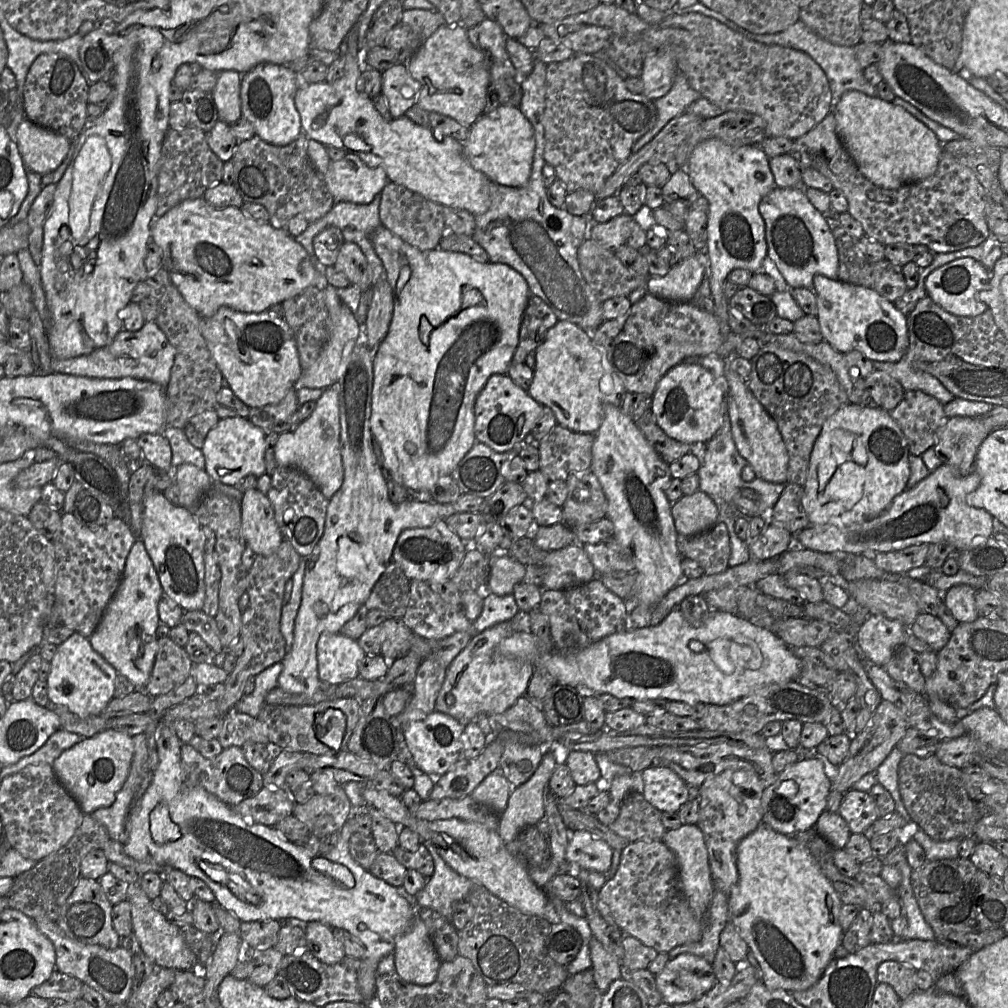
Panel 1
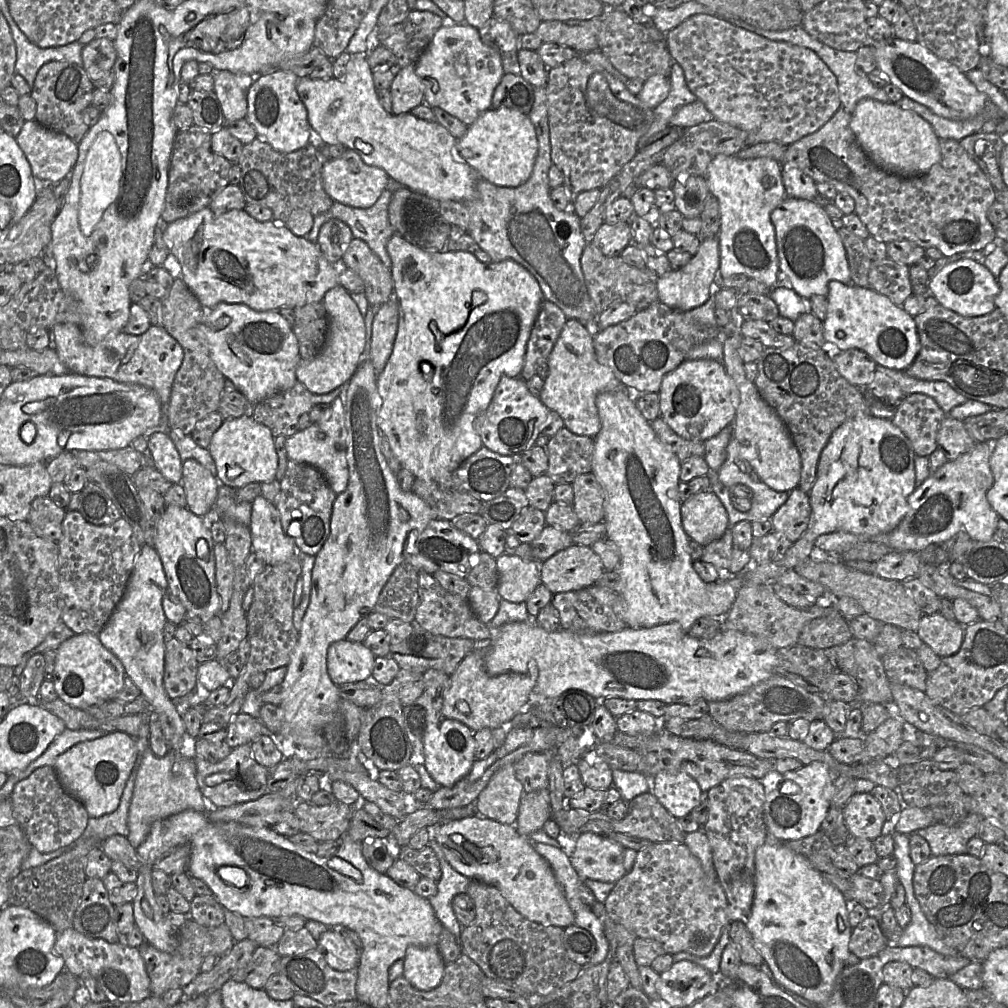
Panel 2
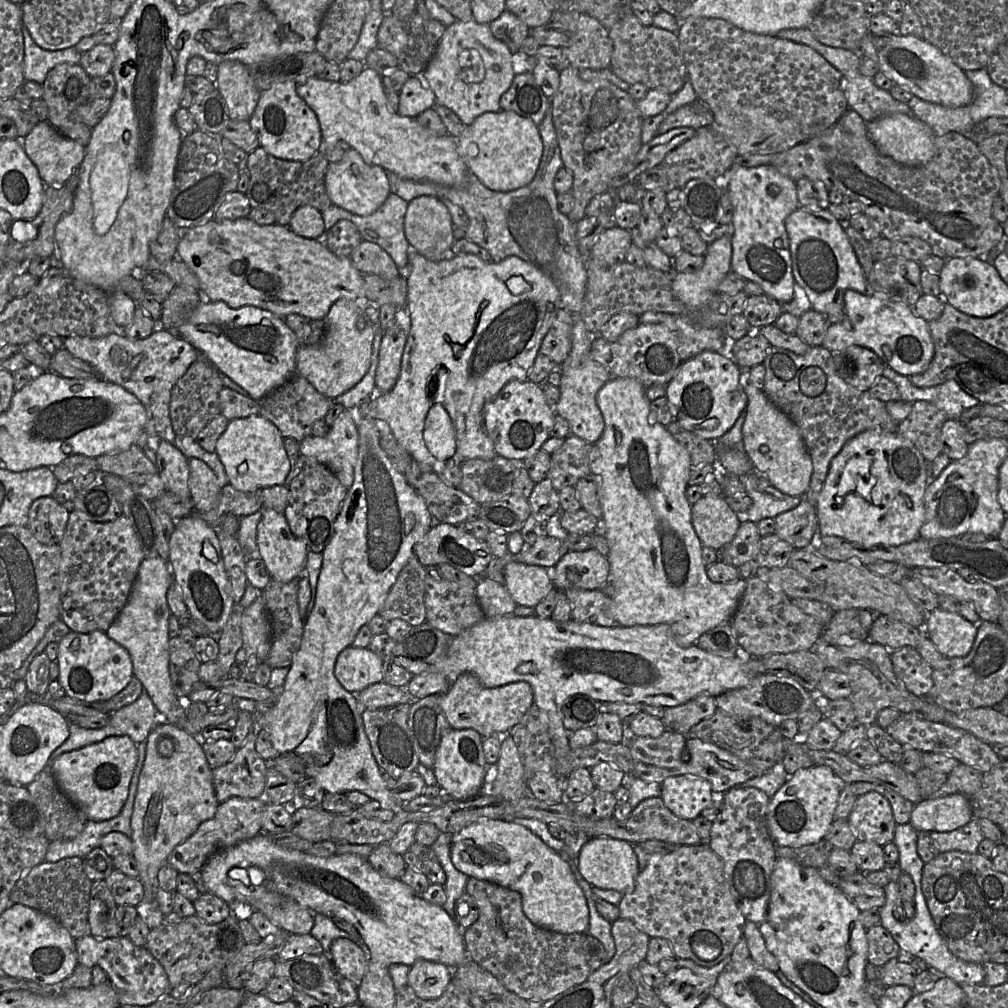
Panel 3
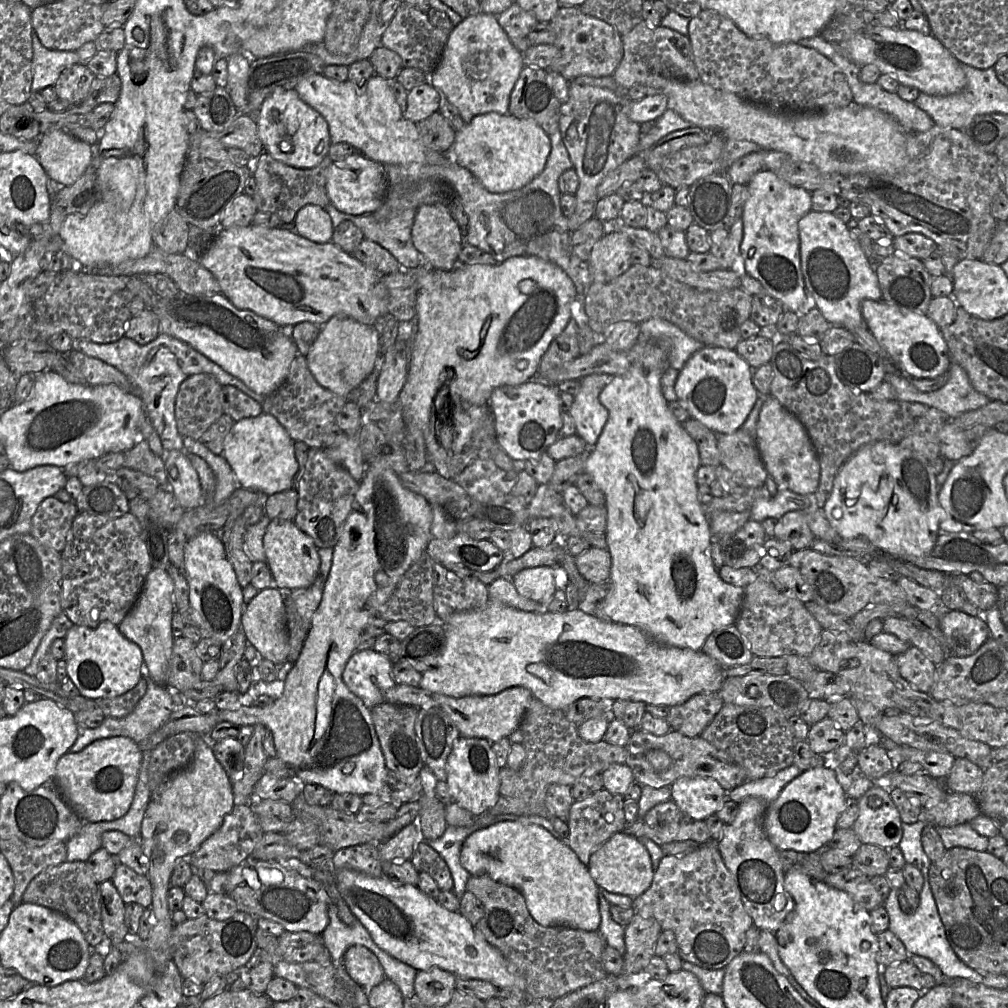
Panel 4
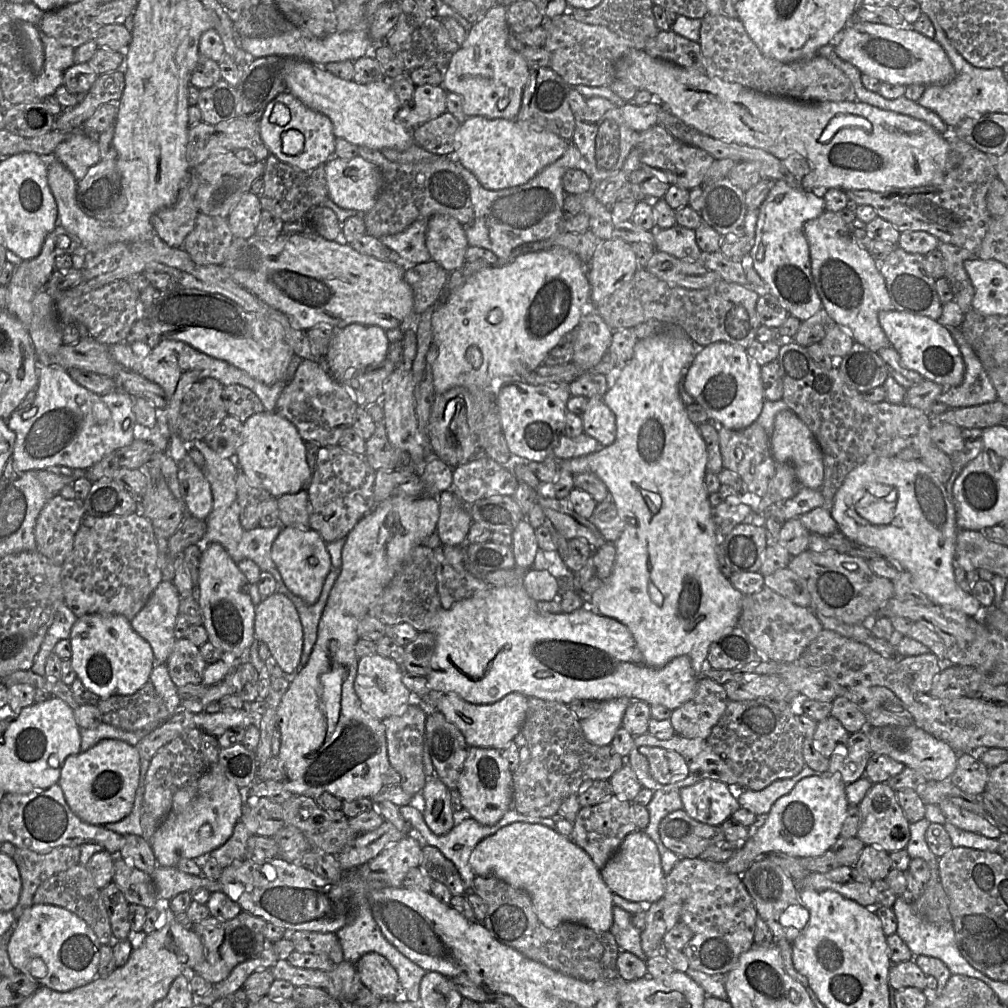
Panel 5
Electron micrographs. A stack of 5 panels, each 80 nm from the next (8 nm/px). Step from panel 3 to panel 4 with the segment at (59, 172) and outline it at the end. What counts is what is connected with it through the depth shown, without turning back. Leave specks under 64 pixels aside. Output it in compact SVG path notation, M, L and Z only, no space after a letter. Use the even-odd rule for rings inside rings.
M61 129L43 133L35 152L48 178L62 185L77 181L89 166L94 165L95 156L99 156L97 145L76 139Z

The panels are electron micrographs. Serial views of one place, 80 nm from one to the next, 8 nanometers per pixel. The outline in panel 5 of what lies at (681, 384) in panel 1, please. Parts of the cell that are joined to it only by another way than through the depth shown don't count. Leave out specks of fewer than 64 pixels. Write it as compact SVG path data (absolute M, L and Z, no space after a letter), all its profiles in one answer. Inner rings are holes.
M716 342L698 347L698 353L684 377L683 388L714 423L732 430L744 429L756 422L765 401L761 366L748 355L746 348L728 342Z

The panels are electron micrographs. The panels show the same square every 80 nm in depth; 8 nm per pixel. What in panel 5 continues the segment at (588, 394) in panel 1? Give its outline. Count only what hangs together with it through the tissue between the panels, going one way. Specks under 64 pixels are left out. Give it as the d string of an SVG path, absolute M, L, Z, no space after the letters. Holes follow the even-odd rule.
M593 396L588 398L581 419L584 433L595 438L603 447L609 446L615 441L615 414L604 403L603 397Z

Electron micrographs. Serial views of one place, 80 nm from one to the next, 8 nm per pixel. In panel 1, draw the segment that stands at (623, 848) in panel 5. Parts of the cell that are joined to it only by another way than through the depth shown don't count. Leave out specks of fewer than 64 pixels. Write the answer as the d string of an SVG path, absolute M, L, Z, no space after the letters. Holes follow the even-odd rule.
M587 831L570 833L566 859L571 866L603 874L610 869L613 849L604 840Z

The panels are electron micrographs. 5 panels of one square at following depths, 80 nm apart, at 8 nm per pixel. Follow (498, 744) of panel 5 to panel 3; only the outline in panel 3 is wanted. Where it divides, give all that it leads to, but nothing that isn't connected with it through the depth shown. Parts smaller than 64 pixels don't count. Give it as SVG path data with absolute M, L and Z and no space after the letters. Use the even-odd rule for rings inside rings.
M463 673L448 691L439 694L439 706L452 729L473 729L483 738L503 736L517 726L534 703L532 688L527 682L513 682L487 688L471 673ZM385 682L374 683L358 693L353 693L364 709L380 709L398 704L412 705L420 700L404 686L393 686Z

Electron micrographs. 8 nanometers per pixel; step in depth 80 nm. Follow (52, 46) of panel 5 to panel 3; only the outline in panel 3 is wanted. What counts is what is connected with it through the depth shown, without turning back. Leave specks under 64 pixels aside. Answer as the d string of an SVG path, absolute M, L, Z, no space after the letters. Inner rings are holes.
M22 26L24 39L23 76L26 81L42 84L48 72L58 64L80 64L82 54L75 47L48 51L40 48Z

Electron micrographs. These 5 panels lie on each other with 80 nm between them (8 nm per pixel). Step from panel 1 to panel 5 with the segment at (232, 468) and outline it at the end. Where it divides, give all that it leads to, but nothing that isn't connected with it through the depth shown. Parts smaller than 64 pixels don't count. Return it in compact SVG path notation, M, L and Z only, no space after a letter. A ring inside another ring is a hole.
M264 410L243 422L234 461L244 472L251 486L274 497L297 493L306 489L312 475L306 459L304 442L291 421L274 411Z

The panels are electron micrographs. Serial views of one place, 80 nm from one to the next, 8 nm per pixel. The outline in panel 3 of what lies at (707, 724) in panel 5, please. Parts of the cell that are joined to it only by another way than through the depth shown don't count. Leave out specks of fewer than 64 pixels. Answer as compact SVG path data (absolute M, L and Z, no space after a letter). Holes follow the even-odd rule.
M702 694L675 707L668 707L662 721L667 730L688 736L690 729L717 711L715 697Z

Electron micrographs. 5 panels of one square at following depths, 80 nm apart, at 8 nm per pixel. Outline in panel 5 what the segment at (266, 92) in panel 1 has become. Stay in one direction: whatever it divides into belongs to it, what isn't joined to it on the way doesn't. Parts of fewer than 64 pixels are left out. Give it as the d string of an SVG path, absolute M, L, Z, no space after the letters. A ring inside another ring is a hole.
M289 91L279 94L267 105L259 121L259 132L270 154L302 170L310 170L326 164L334 156L336 137L331 119L309 108ZM291 129L300 131L305 139L303 150L296 155L287 154L282 150L282 136Z

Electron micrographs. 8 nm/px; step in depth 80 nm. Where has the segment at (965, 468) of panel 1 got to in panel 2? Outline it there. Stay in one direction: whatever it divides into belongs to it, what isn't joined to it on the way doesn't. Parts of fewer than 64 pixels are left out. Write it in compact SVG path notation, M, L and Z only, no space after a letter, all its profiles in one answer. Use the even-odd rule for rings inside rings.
M946 416L937 432L937 449L940 449L948 461L954 461L967 453L976 444L965 429L963 421Z

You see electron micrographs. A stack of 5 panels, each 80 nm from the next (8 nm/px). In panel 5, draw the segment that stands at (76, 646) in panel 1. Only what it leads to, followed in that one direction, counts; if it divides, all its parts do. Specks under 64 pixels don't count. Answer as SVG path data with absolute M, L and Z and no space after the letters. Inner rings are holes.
M86 614L73 625L69 637L72 668L77 678L100 698L131 695L149 681L155 658L150 644L119 614Z

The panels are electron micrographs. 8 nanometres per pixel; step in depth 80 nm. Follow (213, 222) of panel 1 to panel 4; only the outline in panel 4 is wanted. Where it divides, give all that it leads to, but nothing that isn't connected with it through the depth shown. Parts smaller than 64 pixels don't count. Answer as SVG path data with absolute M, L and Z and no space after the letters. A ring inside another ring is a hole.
M254 223L245 227L220 229L198 261L213 274L221 293L236 308L251 310L287 329L302 321L323 325L336 314L344 314L372 325L388 311L389 293L382 281L384 274L363 264L332 241L314 242L295 230L269 228Z

